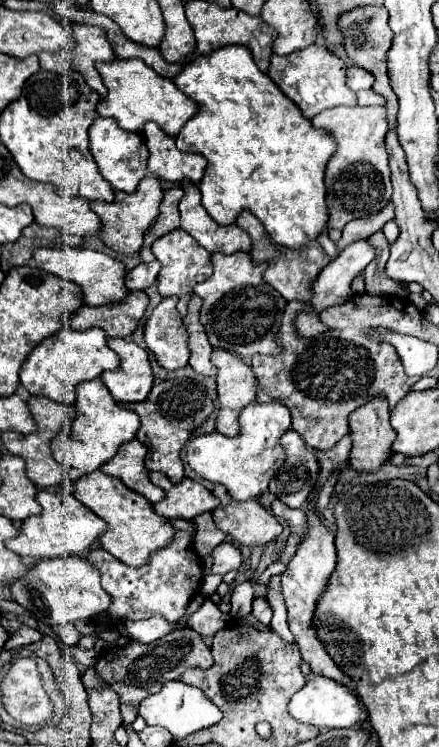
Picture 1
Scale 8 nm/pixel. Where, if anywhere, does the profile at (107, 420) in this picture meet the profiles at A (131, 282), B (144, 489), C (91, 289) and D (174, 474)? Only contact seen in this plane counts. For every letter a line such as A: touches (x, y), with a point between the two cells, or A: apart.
A: apart
B: touches (116, 452)
C: apart
D: touches (138, 419)

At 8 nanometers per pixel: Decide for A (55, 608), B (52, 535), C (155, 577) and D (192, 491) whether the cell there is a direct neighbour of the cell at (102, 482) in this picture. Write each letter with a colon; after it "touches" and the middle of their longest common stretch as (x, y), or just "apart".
A: apart
B: touches (88, 509)
C: touches (137, 565)
D: touches (158, 514)

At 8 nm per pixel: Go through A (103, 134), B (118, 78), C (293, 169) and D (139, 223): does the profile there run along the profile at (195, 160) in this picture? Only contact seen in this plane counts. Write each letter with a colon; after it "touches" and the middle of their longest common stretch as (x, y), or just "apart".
A: touches (147, 149)
B: touches (158, 127)
C: touches (194, 153)
D: touches (154, 175)

